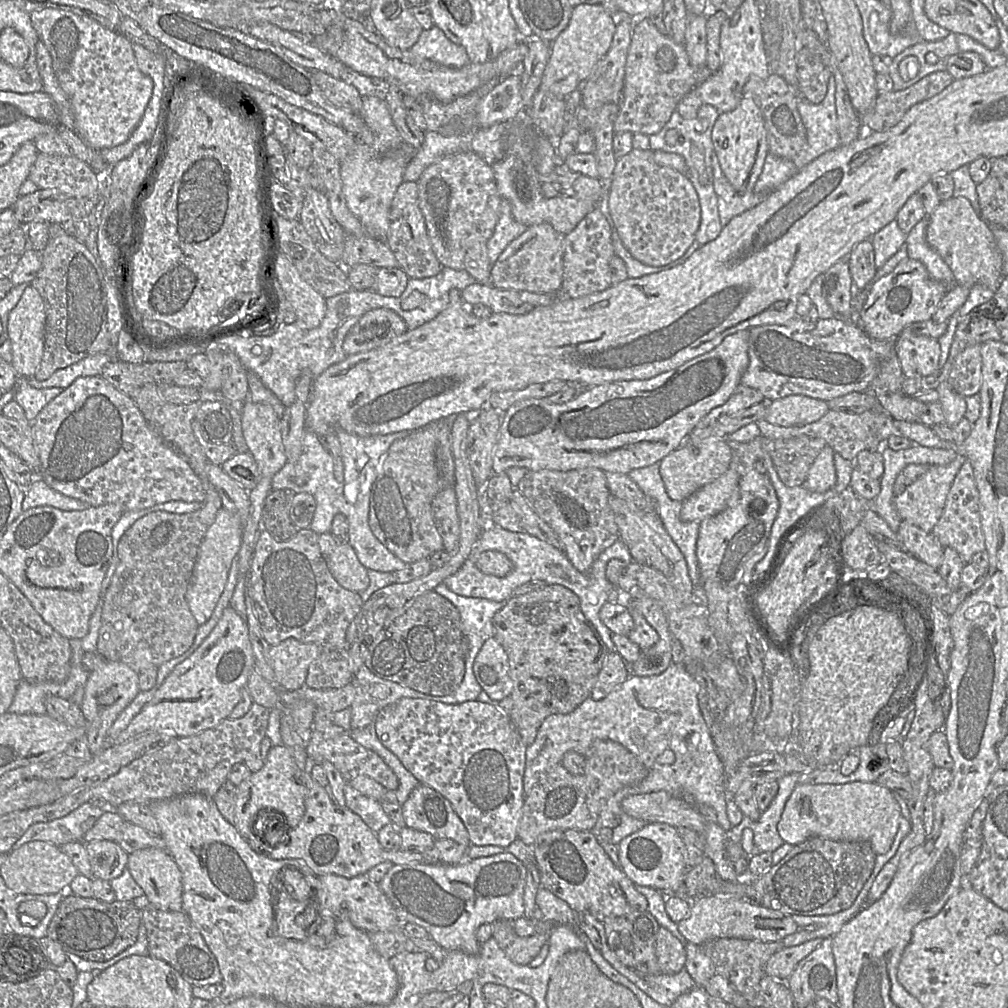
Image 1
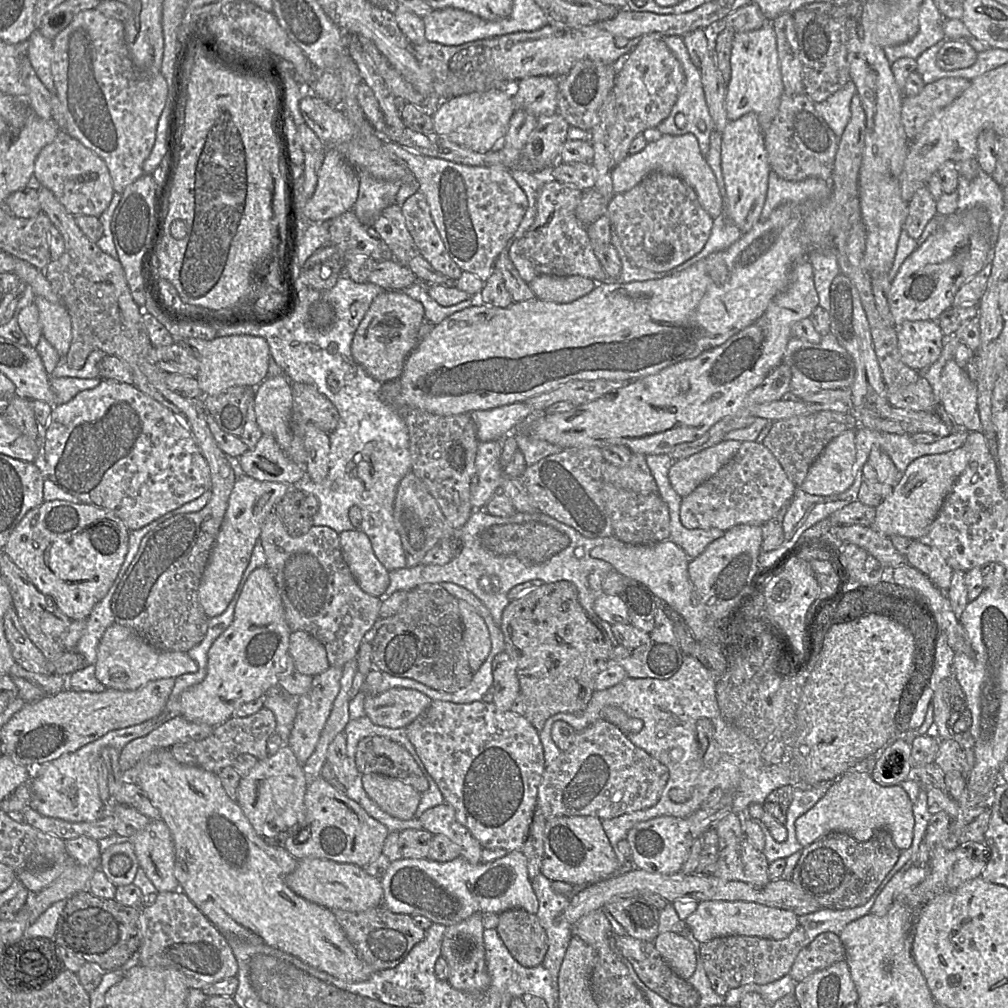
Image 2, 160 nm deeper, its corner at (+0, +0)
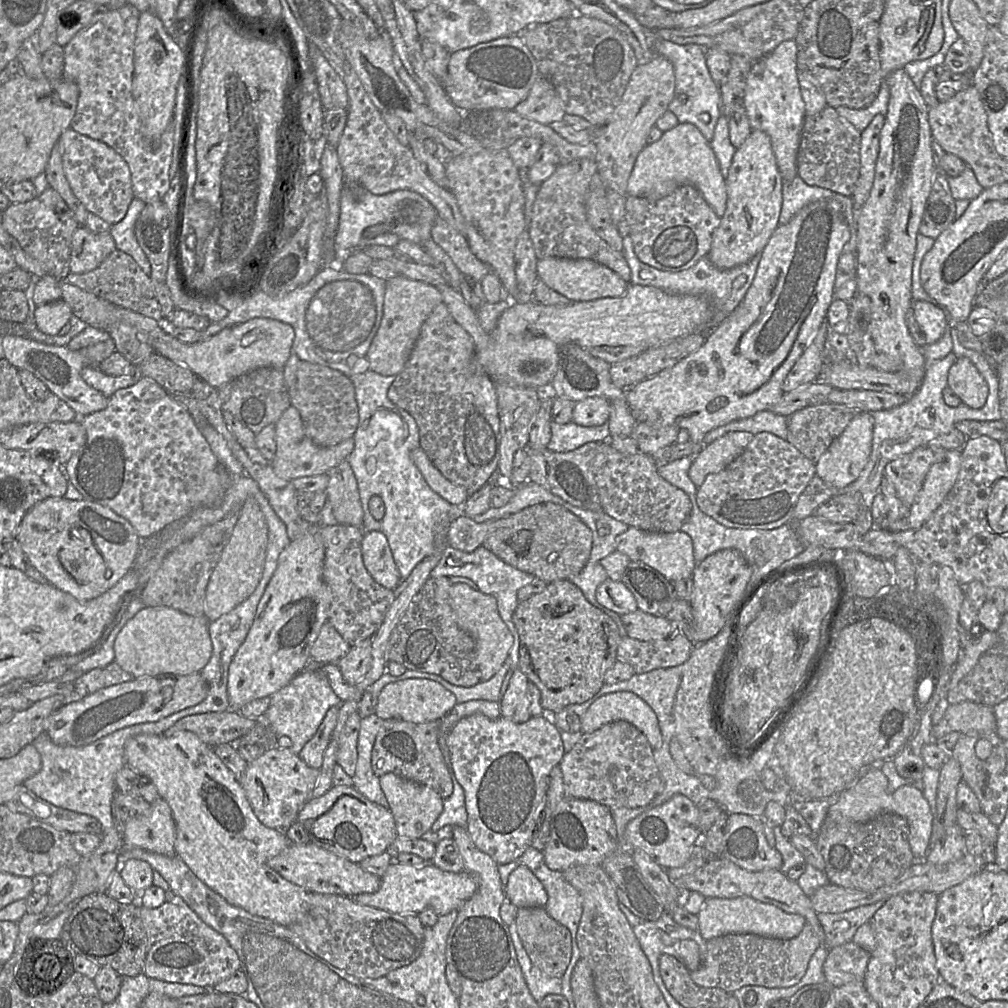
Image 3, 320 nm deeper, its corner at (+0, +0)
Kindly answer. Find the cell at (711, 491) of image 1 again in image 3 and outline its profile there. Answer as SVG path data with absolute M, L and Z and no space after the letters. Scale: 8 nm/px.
M760 432L734 461L704 480L697 489L696 504L723 526L771 530L794 522L797 500L815 474L816 463L790 442L772 433Z

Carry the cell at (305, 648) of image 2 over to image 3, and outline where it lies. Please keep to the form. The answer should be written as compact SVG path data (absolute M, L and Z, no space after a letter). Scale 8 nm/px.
M326 622L318 634L311 651L310 662L320 664L337 663L351 649L339 632Z

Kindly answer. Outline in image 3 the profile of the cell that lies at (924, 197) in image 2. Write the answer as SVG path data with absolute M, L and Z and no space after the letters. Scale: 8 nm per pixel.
M943 172L937 173L927 198L919 233L935 239L956 218L956 200L951 194L948 176Z

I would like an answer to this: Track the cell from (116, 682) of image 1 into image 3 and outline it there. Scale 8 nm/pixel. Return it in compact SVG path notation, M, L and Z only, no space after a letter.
M166 606L144 607L118 632L114 641L114 662L134 678L198 673L212 652L208 624L205 616L193 617Z

